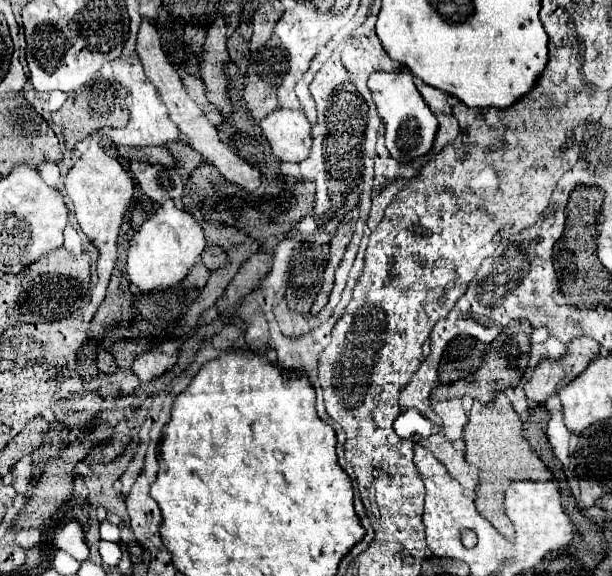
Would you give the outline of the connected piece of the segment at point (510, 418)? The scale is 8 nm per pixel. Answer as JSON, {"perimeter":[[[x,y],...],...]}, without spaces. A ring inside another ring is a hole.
{"perimeter":[[[497,392],[489,404],[481,404],[479,400],[473,402],[469,412],[469,420],[463,430],[465,438],[465,460],[479,470],[479,486],[477,486],[477,512],[487,518],[505,538],[513,538],[511,520],[507,520],[503,508],[503,490],[509,480],[549,480],[551,472],[541,462],[541,458],[531,450],[527,440],[521,436],[521,418],[513,410],[511,402],[503,392]]]}

